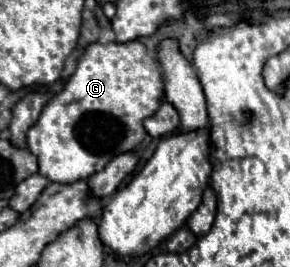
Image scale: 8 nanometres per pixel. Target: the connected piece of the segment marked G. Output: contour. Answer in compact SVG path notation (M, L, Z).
M141 41L89 43L75 73L27 131L27 147L39 159L39 173L49 181L75 183L101 171L115 155L141 143L143 119L157 111L161 99L161 65Z

